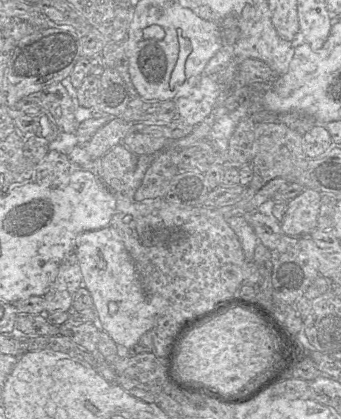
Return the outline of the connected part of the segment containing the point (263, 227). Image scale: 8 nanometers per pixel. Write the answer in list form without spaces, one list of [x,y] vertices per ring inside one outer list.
[[[269,200],[260,205],[256,211],[247,215],[259,242],[263,243],[270,250],[276,248],[282,236],[281,222],[272,216],[274,205],[275,201]]]

